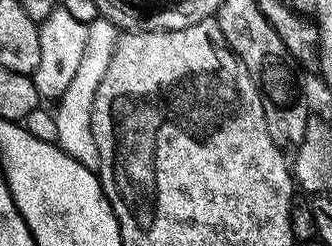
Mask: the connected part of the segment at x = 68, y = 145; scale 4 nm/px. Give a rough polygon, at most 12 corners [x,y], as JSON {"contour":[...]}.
{"contour":[[89,27],[87,56],[55,106],[57,145],[100,171],[91,132],[95,96],[117,51],[119,31]]}

